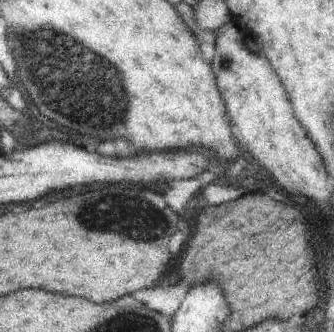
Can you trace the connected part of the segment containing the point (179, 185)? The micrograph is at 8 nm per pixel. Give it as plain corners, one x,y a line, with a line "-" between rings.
205,172
205,174
201,174
201,176
197,176
197,178
192,178
191,180
169,180
169,182
166,182
169,188
165,190
163,196
165,196
167,204
177,214
183,214
193,196
196,196
206,186
220,180
221,178
212,172

